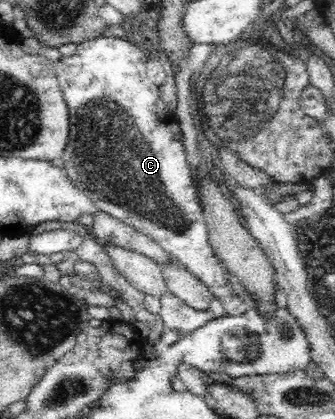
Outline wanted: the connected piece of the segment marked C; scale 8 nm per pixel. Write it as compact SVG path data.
M99 36L95 39L87 39L83 43L77 44L77 49L73 55L69 57L62 57L56 62L56 75L63 91L63 97L66 99L68 109L70 112L71 126L69 131L69 141L64 149L62 155L63 169L68 176L68 179L72 182L74 187L81 189L86 197L89 197L94 203L97 210L103 210L109 212L109 215L115 216L118 220L127 223L135 231L140 231L145 234L146 237L152 239L159 247L162 247L165 251L171 255L172 259L175 259L179 263L183 264L183 267L193 272L197 278L201 279L203 283L207 284L211 293L218 299L224 307L224 313L227 316L238 316L244 314L249 306L246 301L243 301L240 297L237 297L232 290L233 281L225 278L225 266L223 262L215 255L213 246L209 244L209 230L204 220L203 208L199 200L197 190L193 178L191 178L191 171L189 171L189 164L186 158L186 149L182 144L181 132L178 120L174 113L169 111L162 99L159 97L159 86L153 81L147 79L147 71L145 71L145 63L147 63L147 57L143 53L141 46L137 40L132 40L129 36L122 38L115 38L115 36Z

